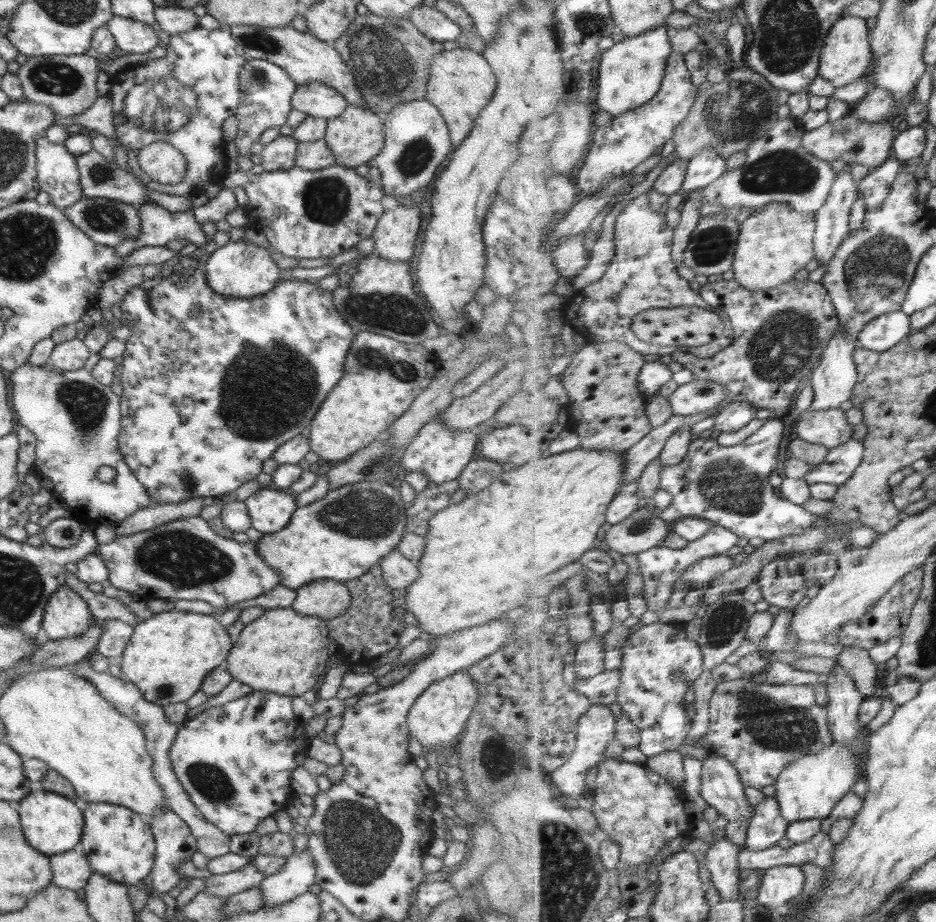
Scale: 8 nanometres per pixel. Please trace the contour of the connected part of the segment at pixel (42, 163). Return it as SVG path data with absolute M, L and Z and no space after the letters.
M46 137L37 138L35 140L35 155L37 158L37 188L50 195L51 205L63 211L83 198L76 156L71 155L63 144L54 144Z

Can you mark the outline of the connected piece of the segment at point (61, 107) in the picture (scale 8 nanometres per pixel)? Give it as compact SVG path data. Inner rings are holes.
M88 54L28 57L17 72L23 88L23 100L49 106L66 121L76 114L82 114L98 98L96 79L101 67L100 60Z

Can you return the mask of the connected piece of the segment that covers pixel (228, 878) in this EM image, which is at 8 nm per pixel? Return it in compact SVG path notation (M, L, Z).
M248 864L240 870L227 874L214 874L206 878L205 889L202 892L218 898L229 898L238 892L260 887L265 876L253 864Z

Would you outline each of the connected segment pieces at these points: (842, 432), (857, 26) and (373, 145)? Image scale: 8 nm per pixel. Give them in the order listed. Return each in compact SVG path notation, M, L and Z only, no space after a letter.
M809 408L798 420L797 433L800 439L836 449L851 442L854 426L848 422L846 411L840 408L812 411Z
M847 15L842 18L827 36L823 50L820 75L834 82L837 88L851 85L862 78L869 78L876 60L874 43L871 41L870 24L866 18Z
M348 105L336 118L327 119L327 129L323 138L335 156L335 164L355 168L361 164L371 164L385 143L383 124L370 109Z

